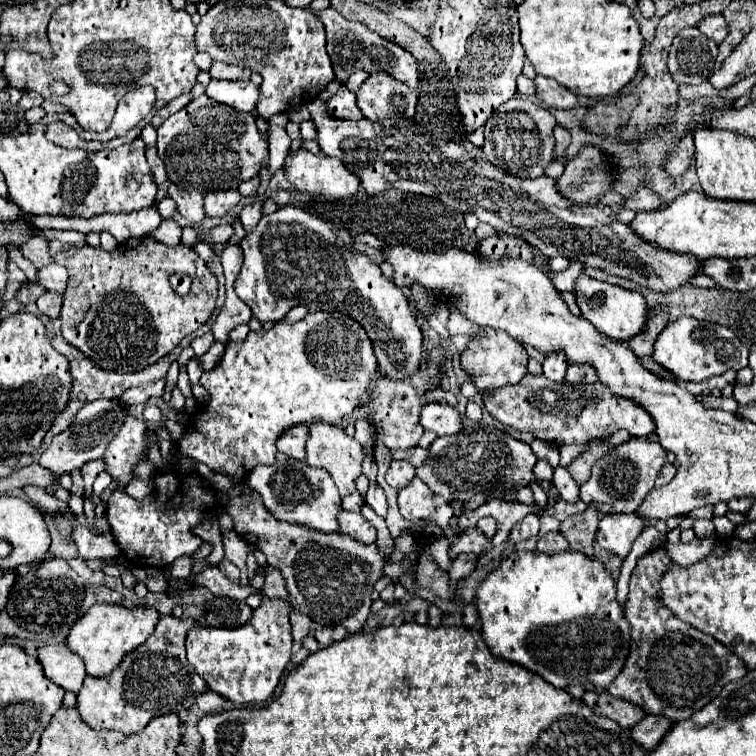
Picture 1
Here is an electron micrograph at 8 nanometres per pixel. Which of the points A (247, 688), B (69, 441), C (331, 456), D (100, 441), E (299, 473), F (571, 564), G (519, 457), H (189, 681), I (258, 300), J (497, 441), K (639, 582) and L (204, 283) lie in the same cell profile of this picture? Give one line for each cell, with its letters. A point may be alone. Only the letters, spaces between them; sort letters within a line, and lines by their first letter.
A
B D
C
E
F
G J
H
I
K
L

